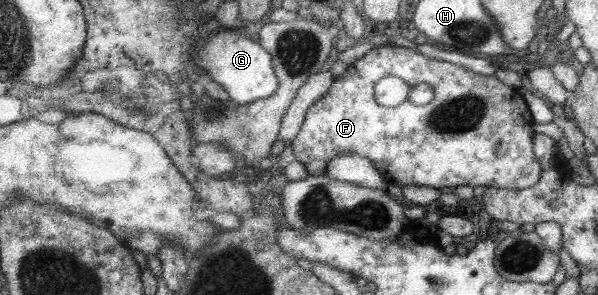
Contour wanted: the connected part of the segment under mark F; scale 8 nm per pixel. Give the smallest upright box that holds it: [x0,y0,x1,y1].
[290,44,540,190]

